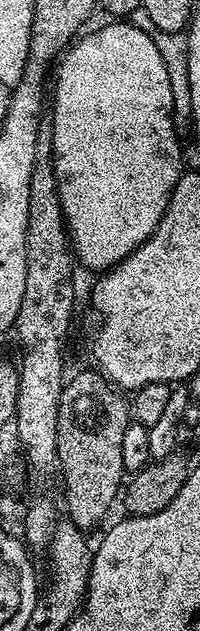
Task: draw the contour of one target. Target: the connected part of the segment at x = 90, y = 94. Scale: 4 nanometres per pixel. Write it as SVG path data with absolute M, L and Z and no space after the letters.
M130 21L106 22L110 23L96 28L95 31L87 30L81 38L71 43L61 58L57 60L58 76L54 79L54 116L48 120L54 150L52 156L54 176L58 182L58 197L68 232L68 243L72 248L73 258L81 266L83 263L84 266L91 267L94 273L105 273L111 267L127 259L158 228L168 209L168 201L176 189L176 181L184 173L182 147L178 144L178 131L174 128L174 83L170 80L170 67L166 64L161 49L154 44L153 37L155 38L155 36L149 30L146 32L141 31L138 27L133 27Z

